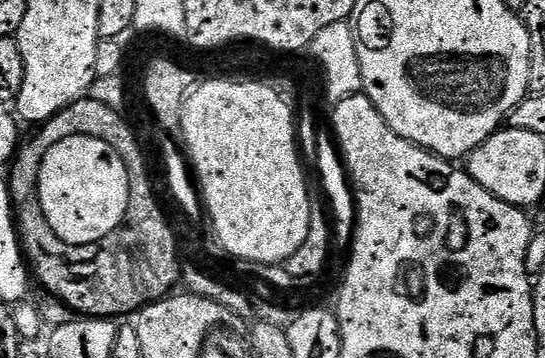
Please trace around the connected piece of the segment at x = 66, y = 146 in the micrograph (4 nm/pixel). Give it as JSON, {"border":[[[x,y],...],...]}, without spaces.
{"border":[[[75,136],[66,138],[55,144],[44,153],[40,177],[36,180],[35,193],[40,198],[40,205],[44,211],[46,222],[67,244],[95,244],[99,245],[111,232],[115,232],[124,223],[128,214],[128,204],[133,200],[132,179],[124,157],[106,142],[98,138]]]}

